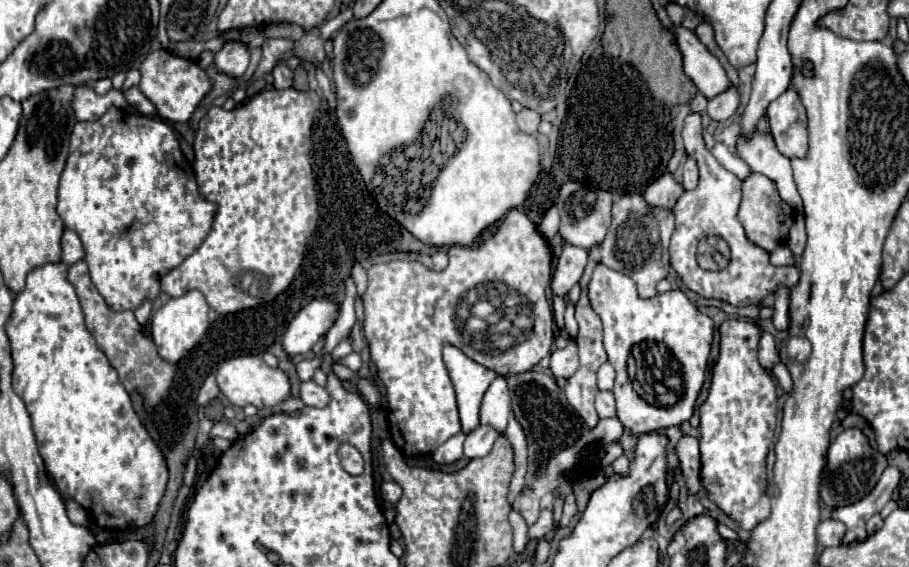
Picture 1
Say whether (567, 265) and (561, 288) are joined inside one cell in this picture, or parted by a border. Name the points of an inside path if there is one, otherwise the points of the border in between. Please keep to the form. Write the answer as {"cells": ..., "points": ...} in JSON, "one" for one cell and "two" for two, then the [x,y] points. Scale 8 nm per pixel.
{"cells":"one","points":[[564,277]]}

